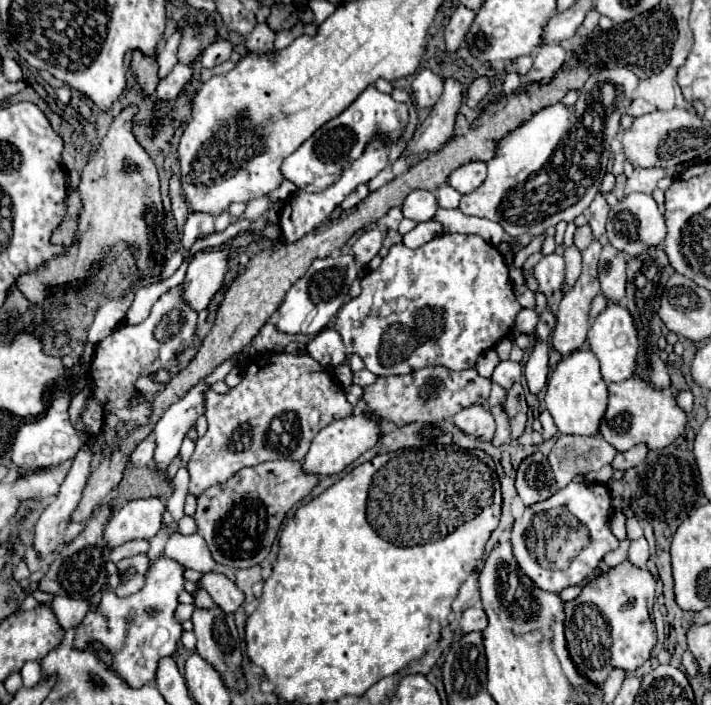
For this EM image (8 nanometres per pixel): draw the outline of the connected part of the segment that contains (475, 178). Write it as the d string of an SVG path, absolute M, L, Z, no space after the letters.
M467 163L461 165L459 169L455 169L449 175L451 187L455 187L459 193L471 193L471 191L475 191L485 181L485 177L487 177L485 165L483 163L475 163L475 165L477 165L477 171L467 171Z

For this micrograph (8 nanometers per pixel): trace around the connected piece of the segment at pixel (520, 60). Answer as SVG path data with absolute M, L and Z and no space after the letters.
M531 55L529 57L517 57L517 59L509 61L509 63L505 63L505 73L517 73L517 75L523 77L531 69L531 65L533 65Z

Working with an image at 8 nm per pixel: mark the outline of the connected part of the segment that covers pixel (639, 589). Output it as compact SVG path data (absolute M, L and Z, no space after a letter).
M623 561L615 569L599 575L583 587L583 593L565 603L565 635L575 665L589 681L603 685L615 667L627 673L641 667L657 641L655 623L647 607L647 597L655 591L655 579L649 571Z

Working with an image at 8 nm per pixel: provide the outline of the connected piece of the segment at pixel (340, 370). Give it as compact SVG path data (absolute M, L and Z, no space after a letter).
M347 363L335 367L335 369L333 369L333 375L335 375L337 381L343 385L343 389L347 389L347 387L353 383L353 371L351 371L351 367L349 367Z

